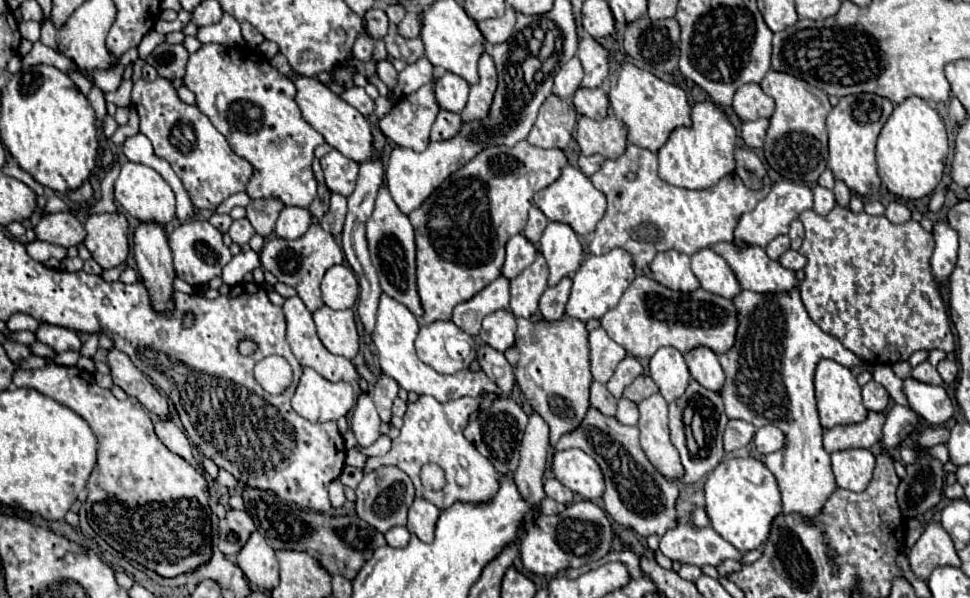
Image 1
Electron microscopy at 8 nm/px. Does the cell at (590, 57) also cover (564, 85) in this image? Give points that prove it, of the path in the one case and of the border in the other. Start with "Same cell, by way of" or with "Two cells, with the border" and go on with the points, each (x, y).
Two cells, with the border (577, 55), (579, 57), (579, 60), (581, 60), (581, 64), (583, 65), (584, 70), (584, 78), (582, 79), (580, 87)

